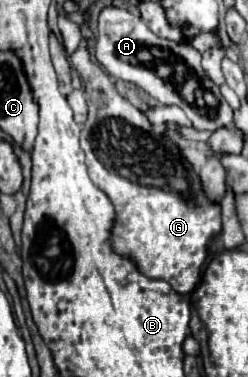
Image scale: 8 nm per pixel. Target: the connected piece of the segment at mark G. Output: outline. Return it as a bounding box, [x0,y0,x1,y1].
[69,39,223,295]

